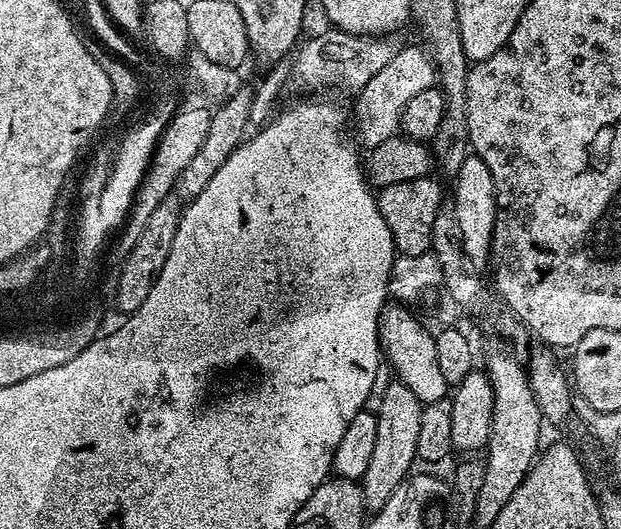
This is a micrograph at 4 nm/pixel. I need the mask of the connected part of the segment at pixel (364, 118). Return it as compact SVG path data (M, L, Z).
M404 44L399 53L393 55L391 62L385 67L381 67L381 71L377 71L377 75L373 75L373 79L369 79L369 83L365 83L365 87L357 94L357 100L359 100L359 137L367 144L367 147L377 146L390 137L396 136L400 132L399 120L405 111L405 103L409 103L409 99L413 99L413 95L421 95L421 91L436 88L435 64L431 62L426 48L416 45Z

